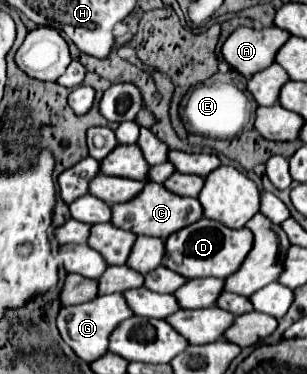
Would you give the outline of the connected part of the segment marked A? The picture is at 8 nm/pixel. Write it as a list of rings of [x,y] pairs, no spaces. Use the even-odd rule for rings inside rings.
[[[275,26],[263,30],[237,28],[225,40],[221,54],[235,72],[249,78],[273,62],[277,50],[283,46],[287,38],[289,32]]]

